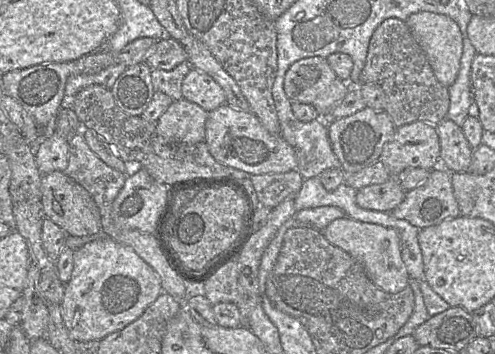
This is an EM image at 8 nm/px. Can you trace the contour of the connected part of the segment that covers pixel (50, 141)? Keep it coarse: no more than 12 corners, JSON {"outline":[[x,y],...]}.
{"outline":[[49,132],[35,145],[42,175],[65,172],[69,139]]}

